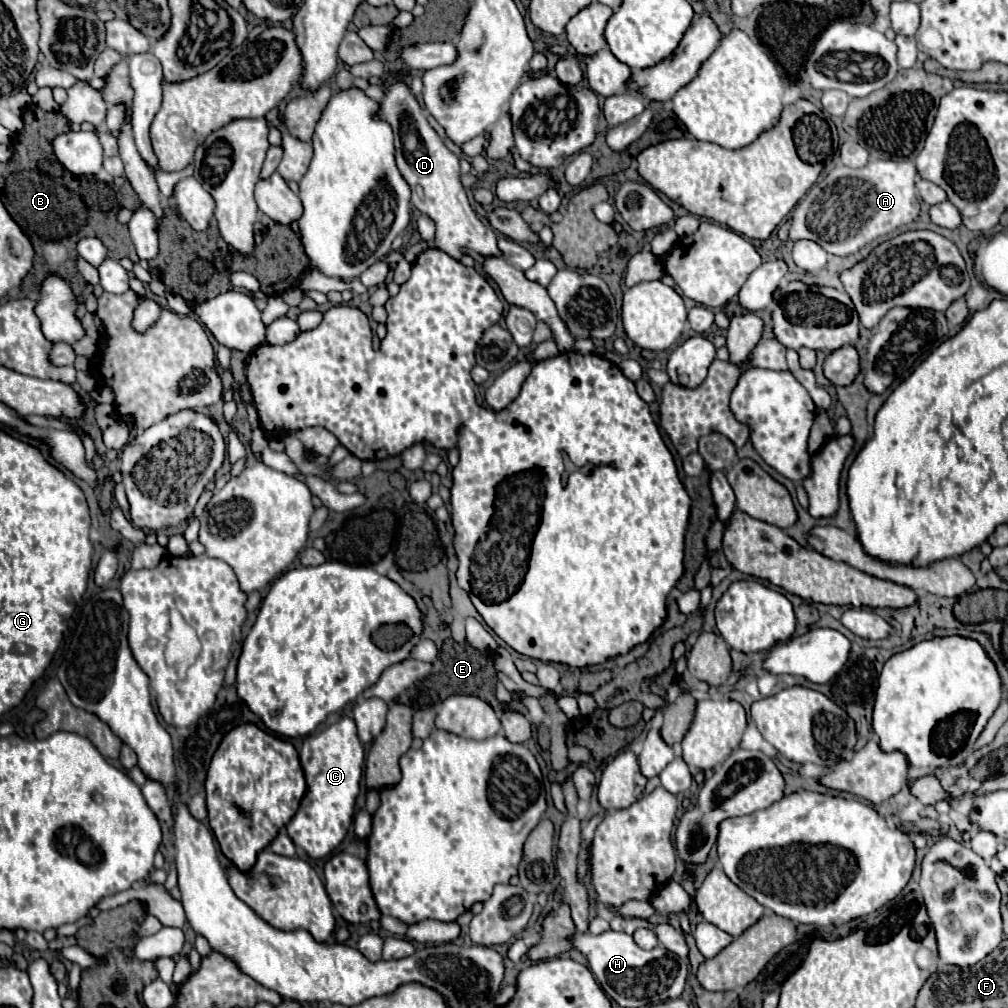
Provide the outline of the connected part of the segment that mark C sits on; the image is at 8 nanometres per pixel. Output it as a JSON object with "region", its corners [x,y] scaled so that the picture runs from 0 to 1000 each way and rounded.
{"region":[[[340,711],[336,717],[326,719],[322,725],[307,729],[297,749],[307,783],[303,793],[299,795],[297,805],[291,809],[291,813],[285,816],[283,822],[295,840],[299,840],[307,850],[318,852],[340,834],[340,830],[348,820],[352,807],[352,793],[360,769],[362,745],[354,731],[350,713]]]}

